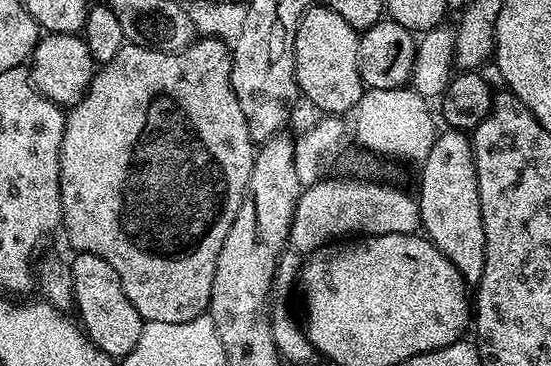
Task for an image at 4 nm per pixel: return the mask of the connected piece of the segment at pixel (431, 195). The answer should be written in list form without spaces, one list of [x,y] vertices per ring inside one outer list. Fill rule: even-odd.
[[[451,128],[437,133],[434,148],[430,148],[419,170],[418,201],[423,233],[444,253],[446,260],[454,264],[465,283],[479,282],[486,264],[486,236],[482,228],[482,208],[469,135]]]

